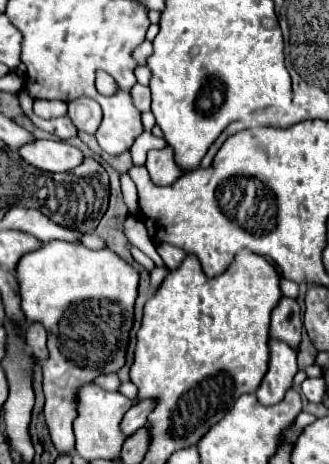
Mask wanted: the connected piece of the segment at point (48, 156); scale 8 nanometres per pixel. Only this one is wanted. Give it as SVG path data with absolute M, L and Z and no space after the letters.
M31 141L17 151L27 163L49 173L69 171L83 159L83 153L65 141Z

